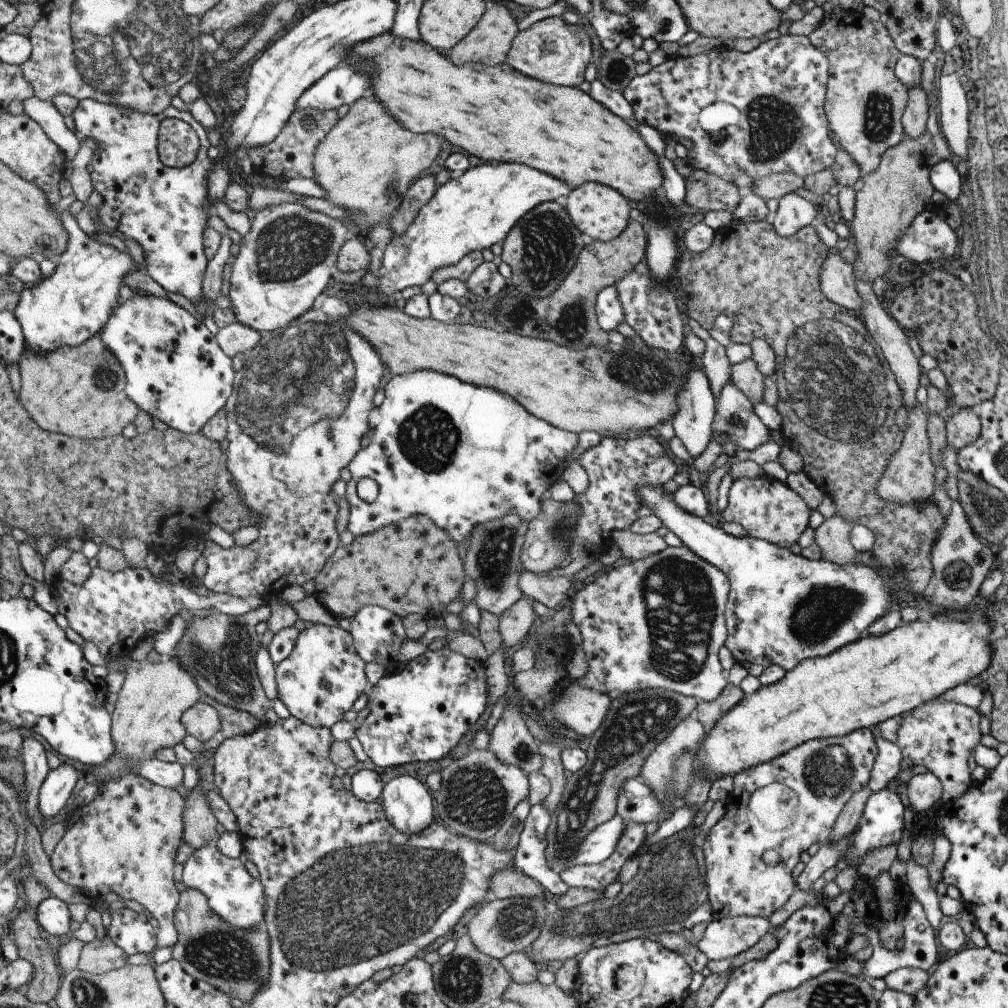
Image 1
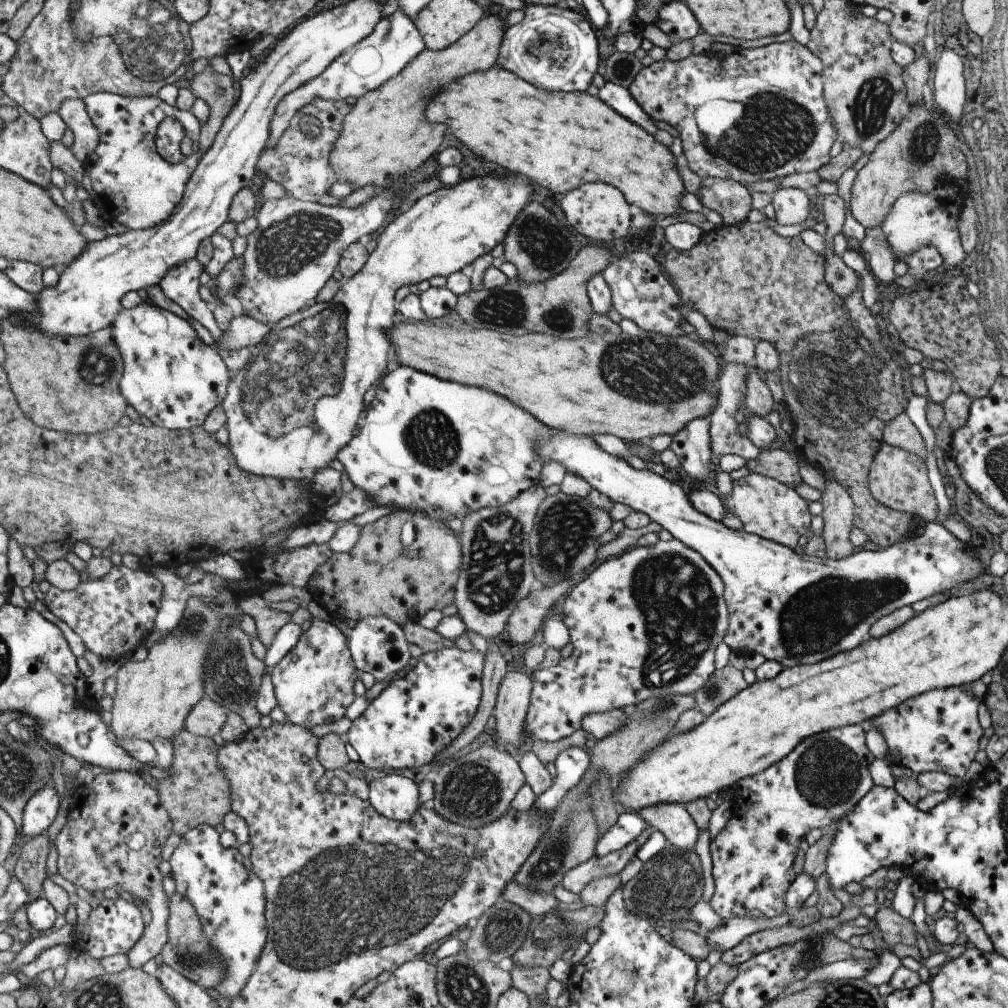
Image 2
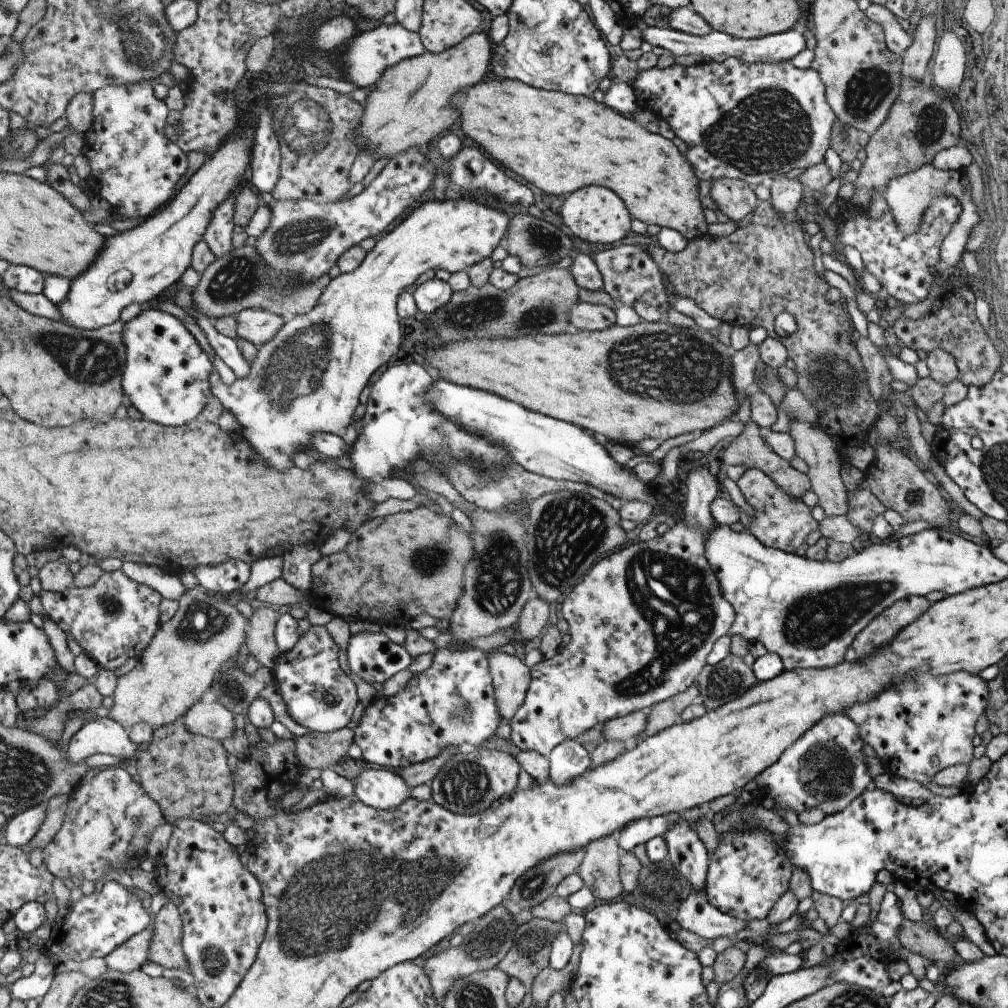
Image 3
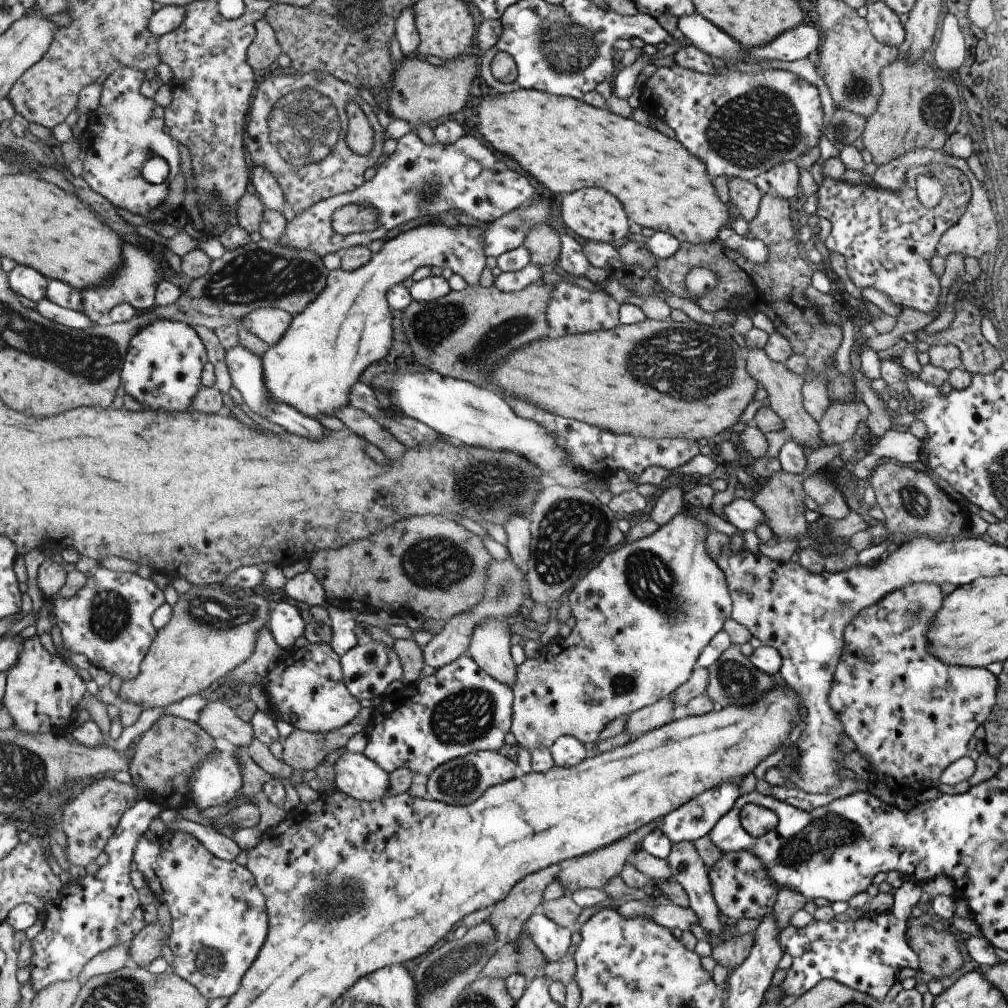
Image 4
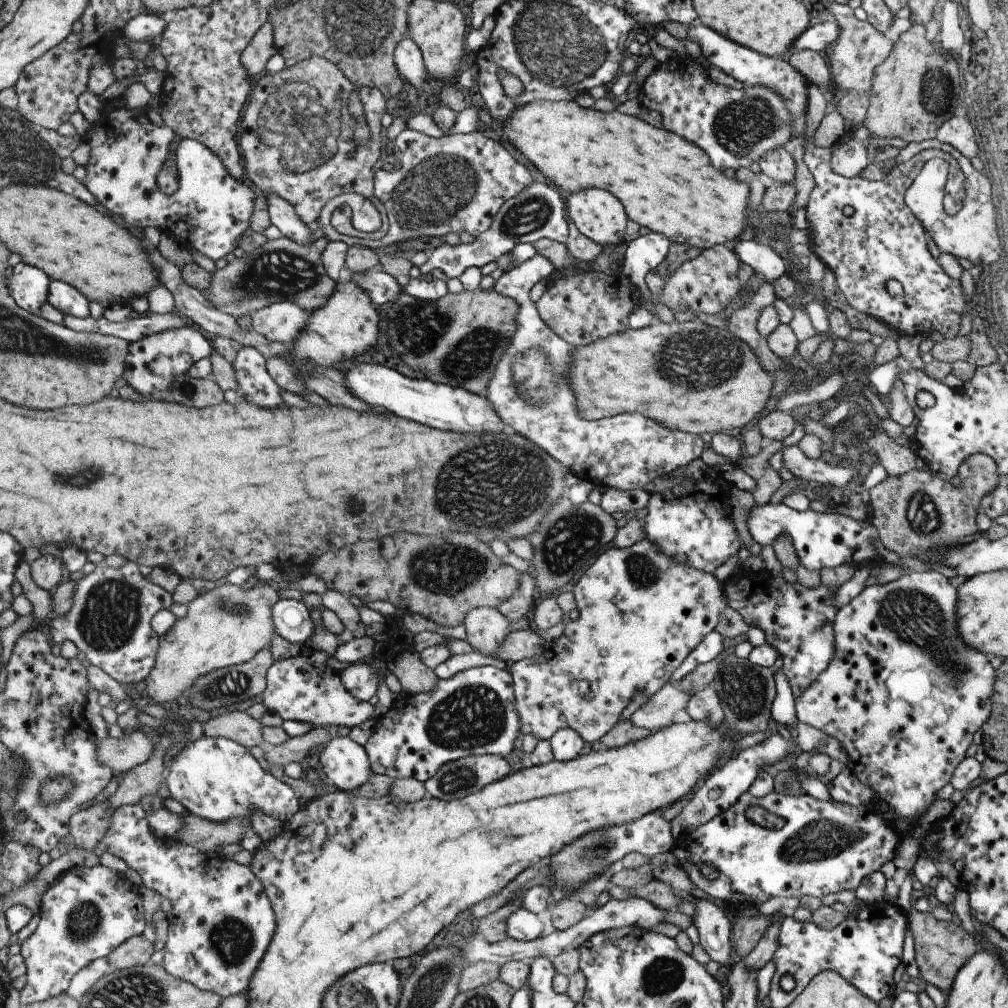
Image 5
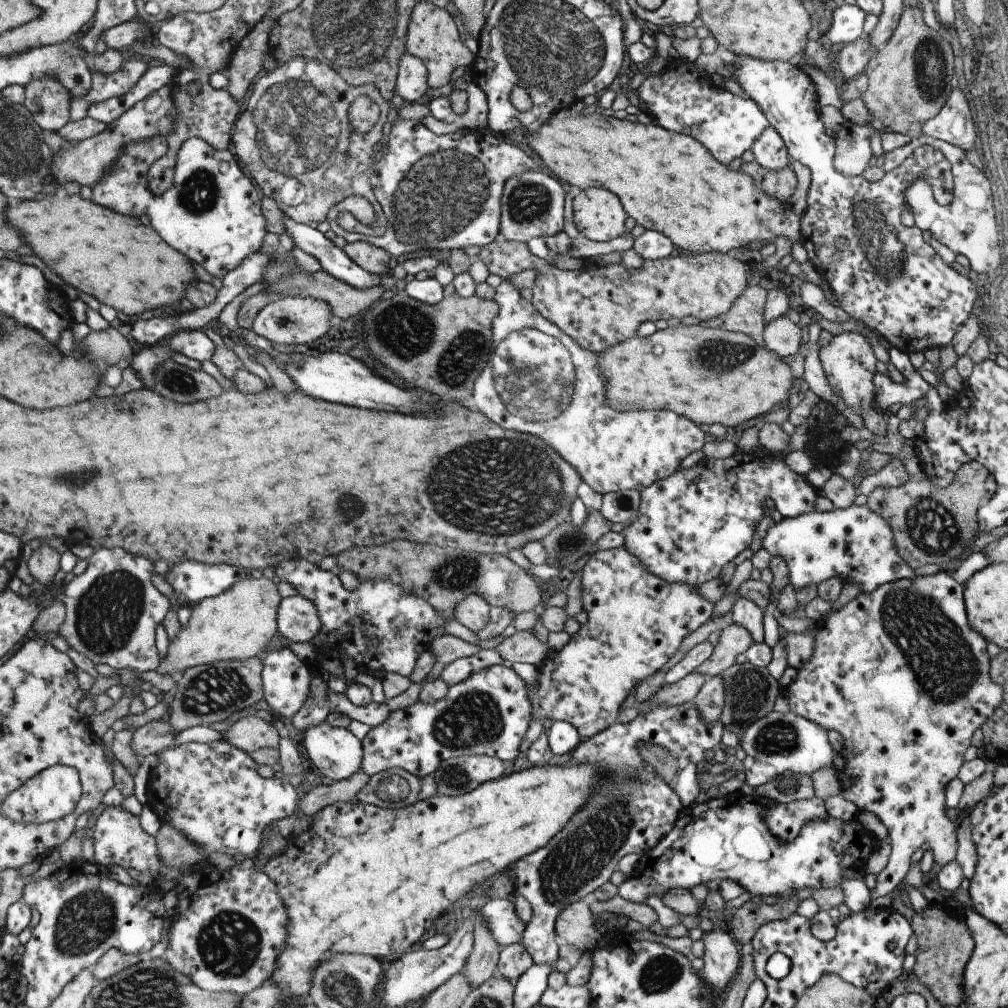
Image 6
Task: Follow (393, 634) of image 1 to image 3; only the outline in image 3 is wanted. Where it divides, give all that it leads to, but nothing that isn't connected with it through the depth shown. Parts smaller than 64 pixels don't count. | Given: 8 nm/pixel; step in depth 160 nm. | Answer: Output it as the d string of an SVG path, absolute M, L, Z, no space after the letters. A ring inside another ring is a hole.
M359 631L349 637L346 661L352 676L381 686L395 672L405 670L412 656L381 632Z

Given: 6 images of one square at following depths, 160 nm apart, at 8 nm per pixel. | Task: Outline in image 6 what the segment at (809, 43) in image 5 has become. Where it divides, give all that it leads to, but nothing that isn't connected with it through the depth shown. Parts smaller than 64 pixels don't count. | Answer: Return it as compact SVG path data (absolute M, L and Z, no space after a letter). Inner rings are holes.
M841 4L833 9L832 14L829 28L819 35L817 42L847 44L863 34L861 26L866 14L859 7Z

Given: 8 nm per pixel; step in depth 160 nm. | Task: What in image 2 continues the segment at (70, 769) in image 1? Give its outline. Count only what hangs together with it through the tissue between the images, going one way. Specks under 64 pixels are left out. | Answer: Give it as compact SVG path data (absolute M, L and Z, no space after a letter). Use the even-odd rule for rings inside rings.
M54 782L36 792L29 799L24 810L23 834L25 836L43 834L55 822L59 814L61 798Z

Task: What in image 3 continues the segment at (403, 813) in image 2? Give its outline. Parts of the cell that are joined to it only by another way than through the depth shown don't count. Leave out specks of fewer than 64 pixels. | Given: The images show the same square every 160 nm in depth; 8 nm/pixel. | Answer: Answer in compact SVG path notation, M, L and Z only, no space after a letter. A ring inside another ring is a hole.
M362 769L351 782L354 784L354 795L362 803L384 811L397 808L410 796L408 784L404 784L404 780L398 774L389 770Z

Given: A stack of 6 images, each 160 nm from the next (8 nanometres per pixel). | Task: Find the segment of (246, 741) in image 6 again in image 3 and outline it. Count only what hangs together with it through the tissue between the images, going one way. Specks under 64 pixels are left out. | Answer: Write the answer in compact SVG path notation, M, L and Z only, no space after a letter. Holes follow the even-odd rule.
M218 700L212 703L199 701L185 716L186 727L196 735L222 741L233 736L236 729L236 714Z

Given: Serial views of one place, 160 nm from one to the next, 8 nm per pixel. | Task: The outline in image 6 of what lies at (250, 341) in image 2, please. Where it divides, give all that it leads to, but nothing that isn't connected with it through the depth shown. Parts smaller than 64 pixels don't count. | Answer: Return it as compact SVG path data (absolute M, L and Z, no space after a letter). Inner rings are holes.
M281 296L277 301L269 303L259 312L253 326L257 334L272 340L275 344L287 344L287 346L301 349L327 332L329 315L331 315L330 306L326 302L311 297Z

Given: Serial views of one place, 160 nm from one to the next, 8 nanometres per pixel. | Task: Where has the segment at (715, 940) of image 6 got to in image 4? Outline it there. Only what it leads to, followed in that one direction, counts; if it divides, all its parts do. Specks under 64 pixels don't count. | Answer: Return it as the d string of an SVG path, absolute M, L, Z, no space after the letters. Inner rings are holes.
M681 841L677 844L672 844L665 860L671 869L673 878L681 885L681 888L688 896L688 907L697 915L698 925L708 932L707 942L712 946L712 942L721 936L720 912L711 894L708 870L703 864L701 857L697 854L694 844L691 841Z

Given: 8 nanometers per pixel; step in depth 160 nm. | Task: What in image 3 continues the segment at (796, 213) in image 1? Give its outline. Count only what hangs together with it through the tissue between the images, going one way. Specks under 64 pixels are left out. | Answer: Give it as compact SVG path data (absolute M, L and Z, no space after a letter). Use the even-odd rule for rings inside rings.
M783 175L773 178L769 188L769 202L779 215L791 216L801 200L805 187L795 178L787 179Z

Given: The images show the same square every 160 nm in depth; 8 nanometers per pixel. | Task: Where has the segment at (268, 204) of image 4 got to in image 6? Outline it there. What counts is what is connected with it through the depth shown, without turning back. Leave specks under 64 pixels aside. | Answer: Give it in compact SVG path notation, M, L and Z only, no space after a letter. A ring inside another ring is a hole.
M291 217L284 218L287 234L295 245L303 252L311 254L318 260L320 268L333 278L357 290L367 290L375 287L375 277L354 262L330 240L325 238L319 230L307 226L305 223L294 221Z

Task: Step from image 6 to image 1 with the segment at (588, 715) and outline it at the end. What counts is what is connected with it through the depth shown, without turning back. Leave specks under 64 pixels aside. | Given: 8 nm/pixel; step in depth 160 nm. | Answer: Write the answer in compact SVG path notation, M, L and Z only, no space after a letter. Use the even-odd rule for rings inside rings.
M693 367L686 372L681 388L674 396L674 401L678 409L669 420L672 424L674 435L679 437L683 446L687 449L689 457L695 458L705 450L709 438L711 438L711 421L713 420L715 402L707 377L701 367ZM685 545L678 547L665 547L661 552L647 556L638 561L624 561L615 564L613 569L587 585L579 584L567 597L571 607L572 622L577 626L581 635L581 648L585 654L588 670L585 676L576 680L581 686L591 688L597 692L607 694L609 698L626 692L636 690L666 690L673 691L686 697L696 698L697 701L714 701L726 685L725 672L717 660L716 654L719 647L724 646L726 639L726 628L724 625L724 606L729 594L729 581L727 577L712 564L705 562L702 558L691 552Z

